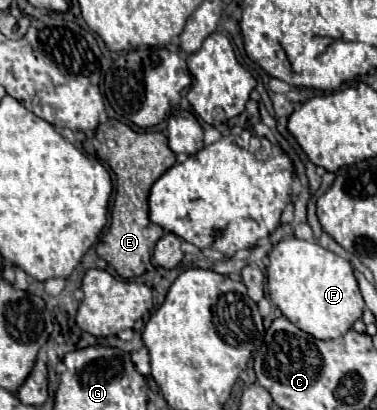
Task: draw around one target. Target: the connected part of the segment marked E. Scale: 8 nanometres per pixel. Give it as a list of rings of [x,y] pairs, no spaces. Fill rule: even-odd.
[[[107,120],[99,124],[95,132],[97,158],[107,162],[117,176],[117,194],[111,210],[111,226],[97,244],[97,256],[103,258],[121,278],[137,278],[145,272],[149,264],[151,250],[163,236],[163,228],[151,224],[147,196],[153,182],[175,164],[175,154],[171,152],[167,138],[161,132],[135,132],[127,124],[117,120]]]

